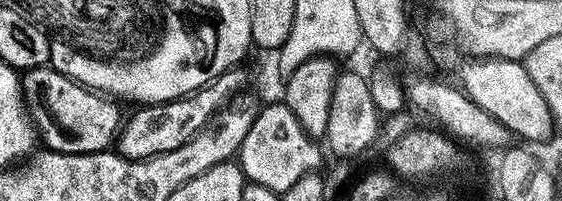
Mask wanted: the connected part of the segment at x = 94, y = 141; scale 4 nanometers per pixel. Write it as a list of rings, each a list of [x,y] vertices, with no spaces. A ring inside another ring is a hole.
[[[50,66],[27,71],[21,81],[25,111],[49,151],[65,156],[91,156],[115,147],[124,123],[119,101],[69,80]]]

